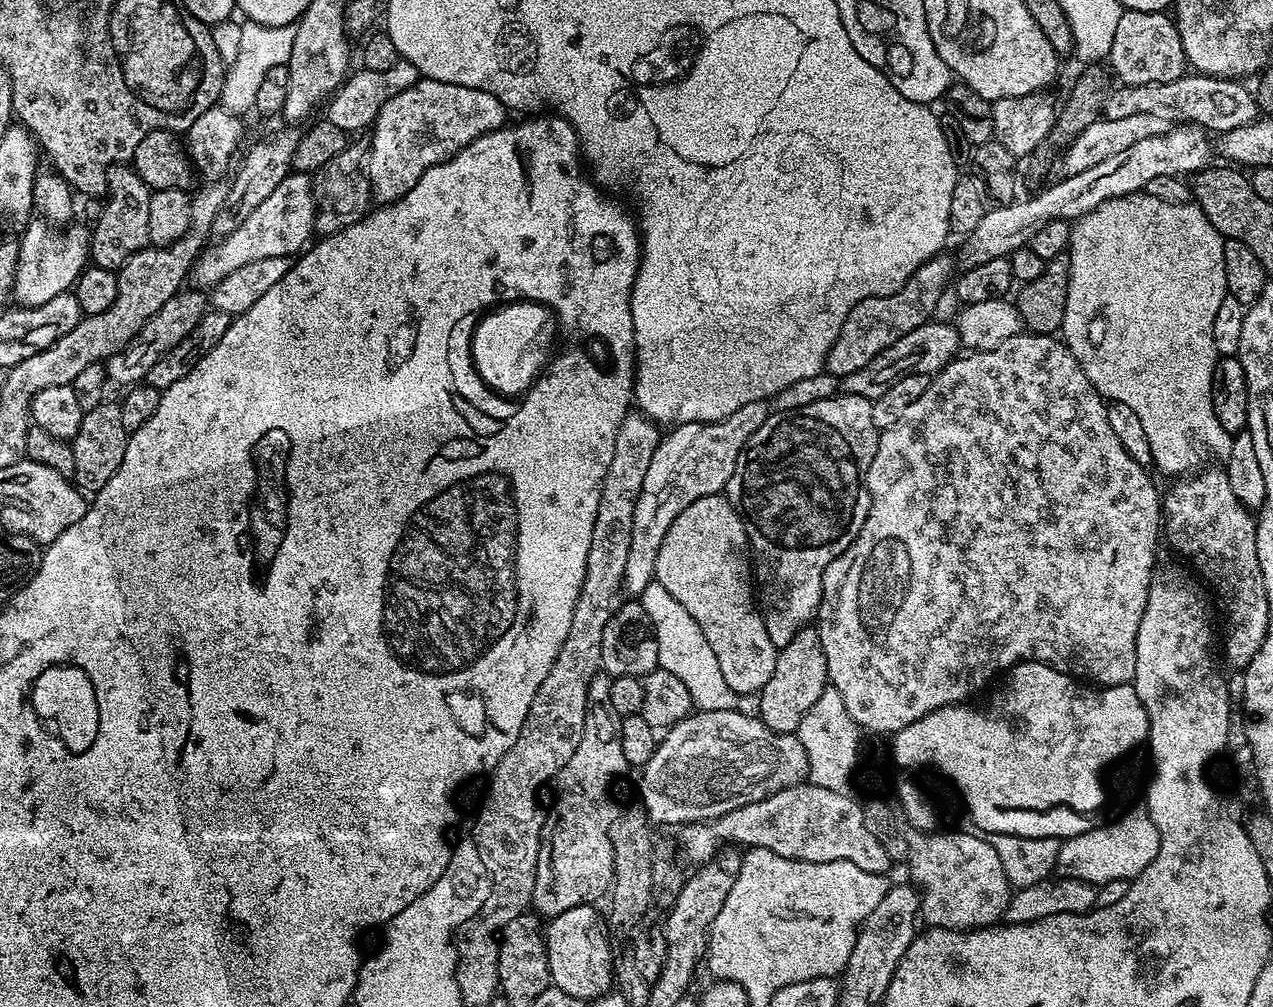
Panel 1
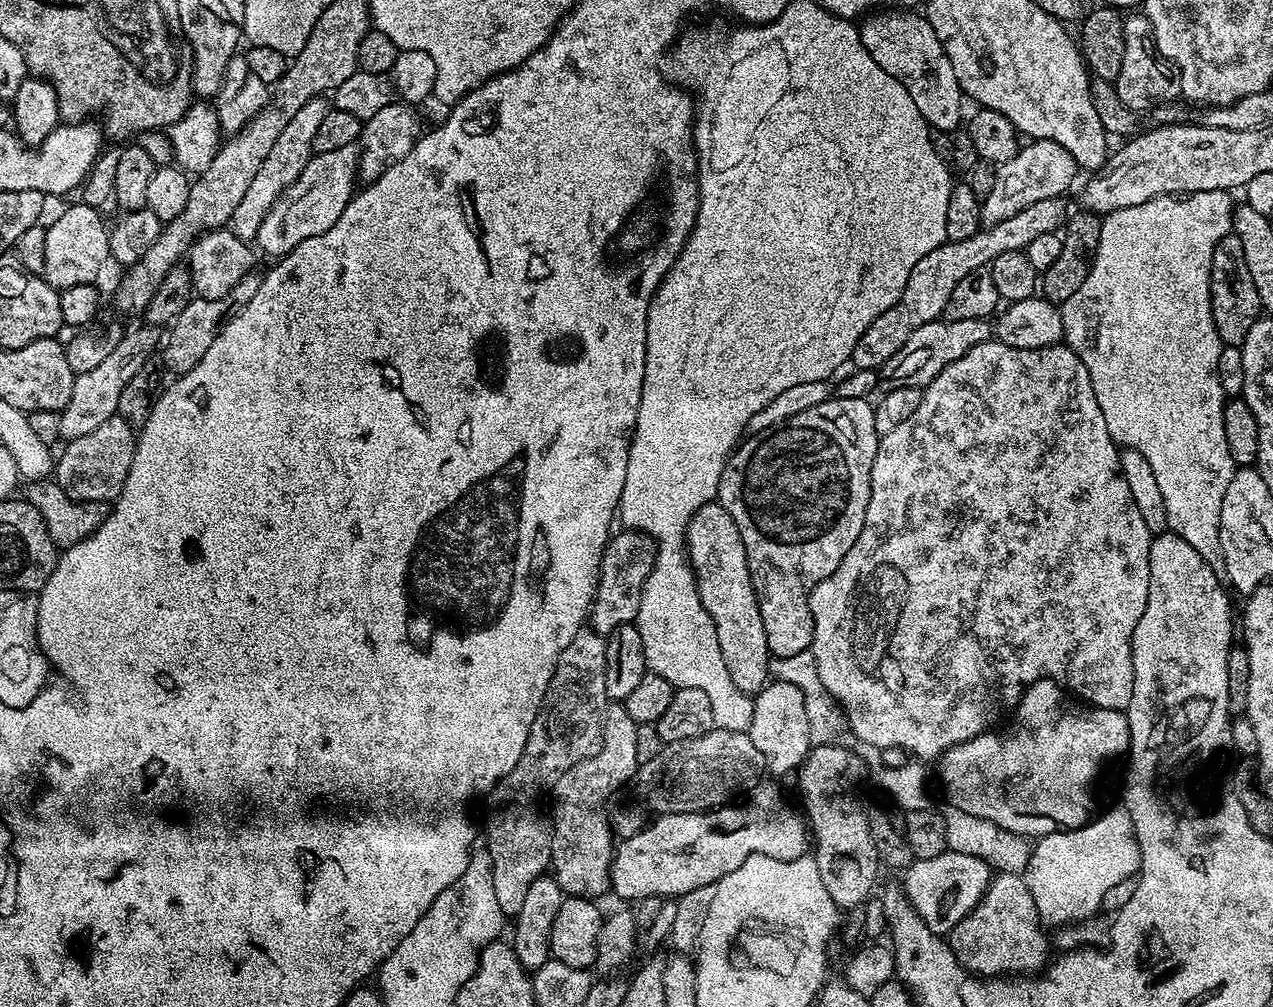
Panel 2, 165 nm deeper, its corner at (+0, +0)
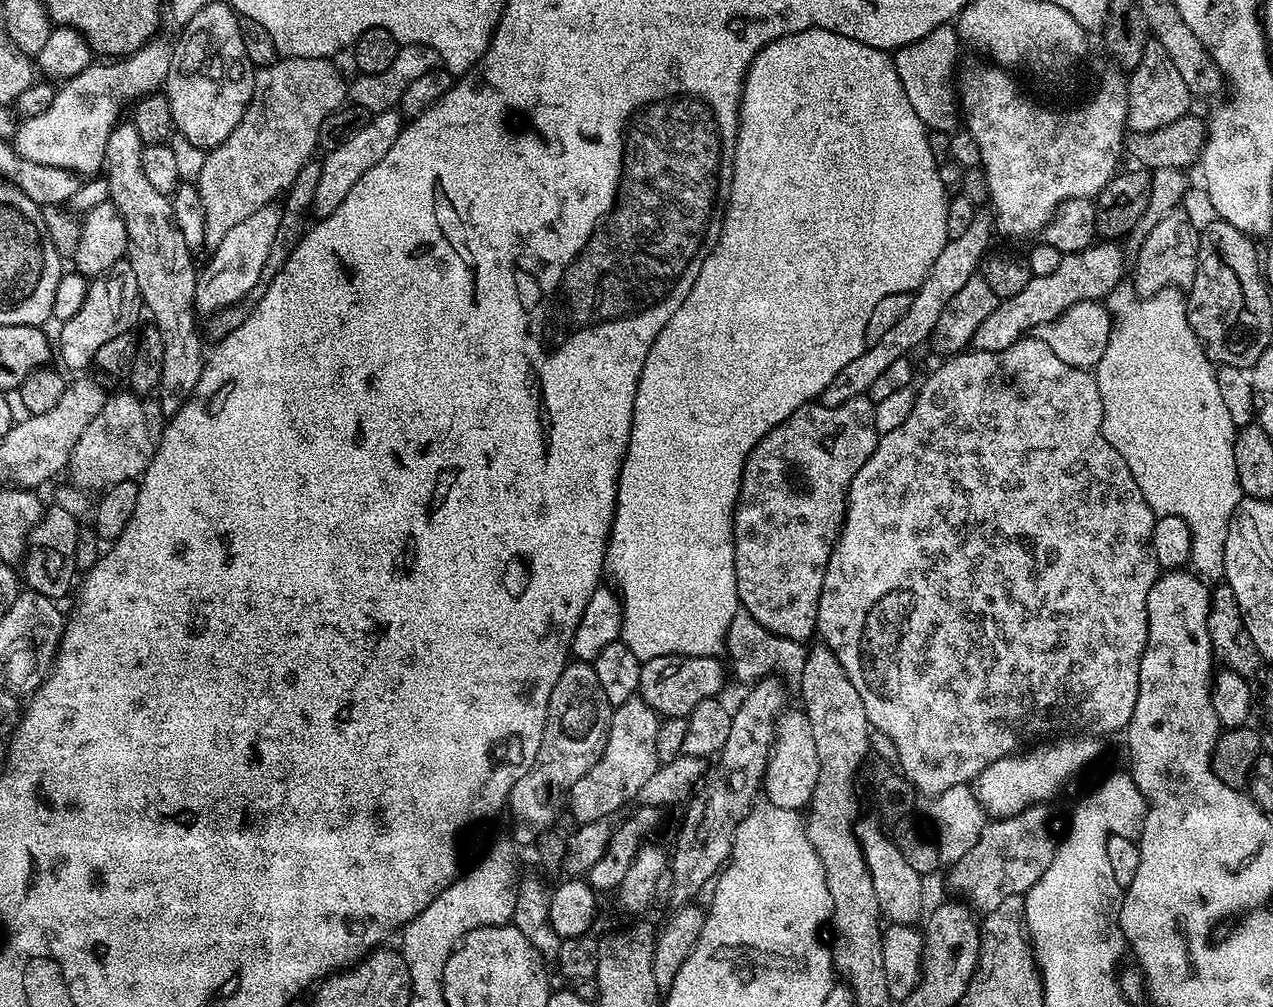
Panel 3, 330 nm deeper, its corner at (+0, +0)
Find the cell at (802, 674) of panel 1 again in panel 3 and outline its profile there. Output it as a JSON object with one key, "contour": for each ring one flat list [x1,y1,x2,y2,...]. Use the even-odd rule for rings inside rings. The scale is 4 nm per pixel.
{"contour":[[799,707,791,708,781,712,776,718,772,746,768,749,768,764,764,767,762,792,768,795,765,796,767,803,804,810,812,797,820,767,817,751,814,750,814,734,810,734,808,715]]}

